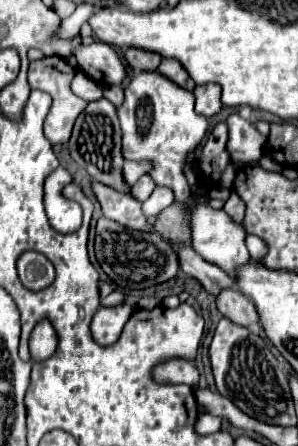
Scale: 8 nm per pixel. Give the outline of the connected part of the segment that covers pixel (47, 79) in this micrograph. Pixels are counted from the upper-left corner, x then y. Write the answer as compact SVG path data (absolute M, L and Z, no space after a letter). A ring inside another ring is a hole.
M44 57L44 59L32 61L30 69L28 69L28 83L30 83L30 87L46 91L52 97L52 107L50 107L50 113L48 113L48 117L44 121L44 135L46 135L46 139L52 145L68 143L76 117L88 105L84 99L80 99L78 95L74 95L72 89L70 89L70 83L72 83L74 75L76 75L76 69L70 63L64 63L64 59L60 59L60 57ZM58 61L62 61L62 63L58 65Z

